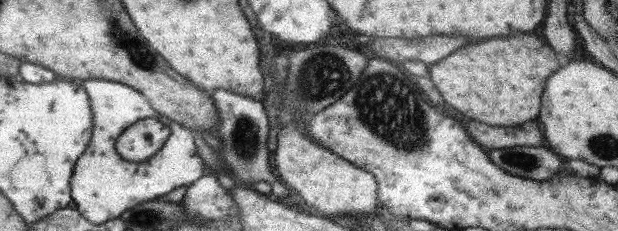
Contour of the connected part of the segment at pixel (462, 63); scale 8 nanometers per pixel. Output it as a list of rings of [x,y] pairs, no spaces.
[[[515,33],[511,39],[489,39],[461,47],[431,65],[429,73],[445,103],[475,121],[509,127],[533,121],[539,115],[547,77],[559,67],[561,63],[557,61],[557,55],[541,39],[529,33]]]

